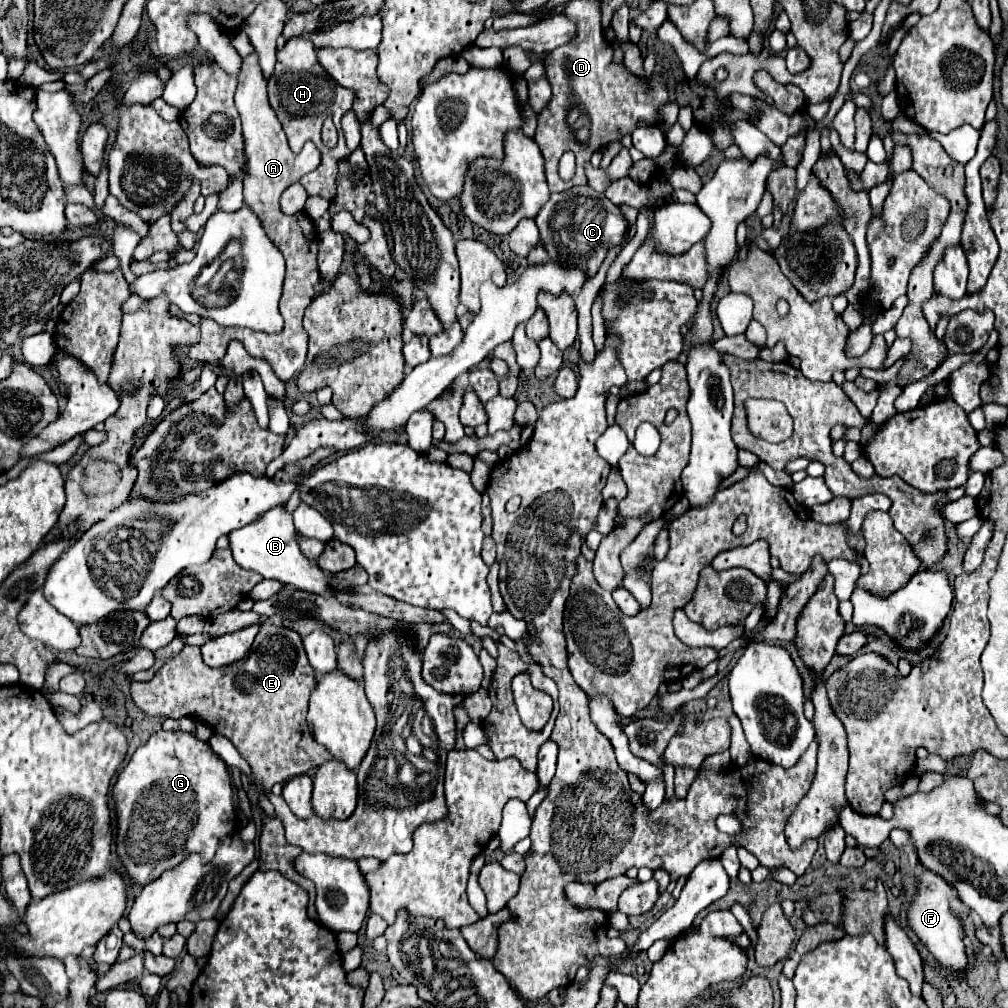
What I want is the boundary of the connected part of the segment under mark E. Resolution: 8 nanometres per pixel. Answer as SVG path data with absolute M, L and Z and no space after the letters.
M266 622L262 626L262 640L258 638L256 642L262 642L262 652L258 648L250 650L244 664L226 666L224 674L222 668L208 668L202 662L200 647L186 645L150 682L132 682L130 692L134 704L150 716L182 718L196 714L214 732L226 736L252 768L256 784L248 790L248 798L258 806L258 798L266 798L274 784L306 774L332 756L312 738L306 722L308 700L316 688L316 678L308 668L298 632Z

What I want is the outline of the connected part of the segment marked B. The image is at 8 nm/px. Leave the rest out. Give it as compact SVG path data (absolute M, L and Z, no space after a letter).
M282 506L272 508L268 516L262 520L256 520L254 524L248 524L240 530L230 532L230 548L234 554L234 560L248 570L254 570L262 574L264 578L278 580L282 584L288 584L298 590L308 590L322 596L346 596L350 594L348 588L338 588L332 584L332 574L324 572L316 560L310 560L300 552L298 546L298 530L292 522L292 514L288 514Z

